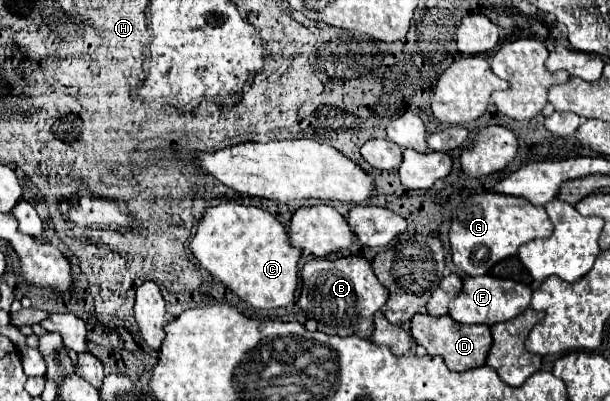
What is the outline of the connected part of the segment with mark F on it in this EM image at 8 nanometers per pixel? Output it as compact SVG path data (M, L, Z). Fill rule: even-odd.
M489 275L483 277L465 277L461 293L453 297L449 303L449 315L459 323L483 323L495 325L501 321L509 321L525 311L531 303L531 287L511 281L511 279L495 279Z

